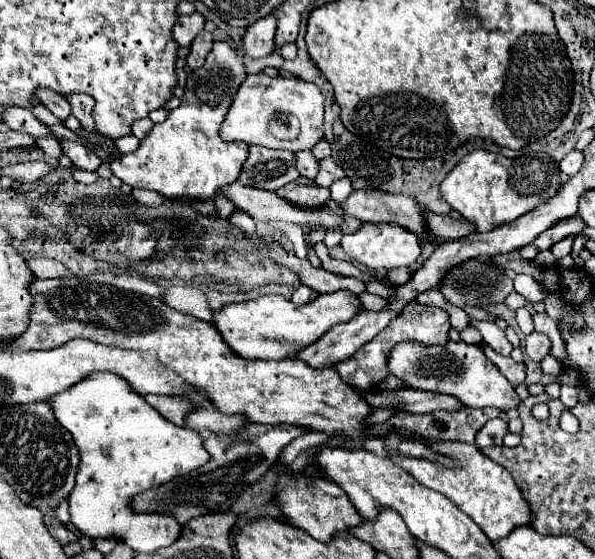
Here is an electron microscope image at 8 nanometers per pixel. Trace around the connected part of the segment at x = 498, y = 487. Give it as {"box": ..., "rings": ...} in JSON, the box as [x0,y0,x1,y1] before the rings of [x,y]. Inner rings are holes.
{"box":[392,441,532,543],"rings":[[[446,441],[446,443],[434,443],[432,447],[436,447],[436,451],[442,451],[442,455],[456,459],[460,463],[460,469],[450,469],[440,463],[404,457],[404,455],[394,455],[392,461],[400,465],[404,471],[408,471],[424,487],[446,495],[460,511],[464,511],[478,523],[478,527],[488,535],[492,543],[506,537],[510,531],[514,531],[514,527],[532,523],[530,503],[522,499],[522,493],[518,491],[518,485],[514,483],[512,475],[500,465],[496,465],[492,459],[488,459],[476,445]]]}

